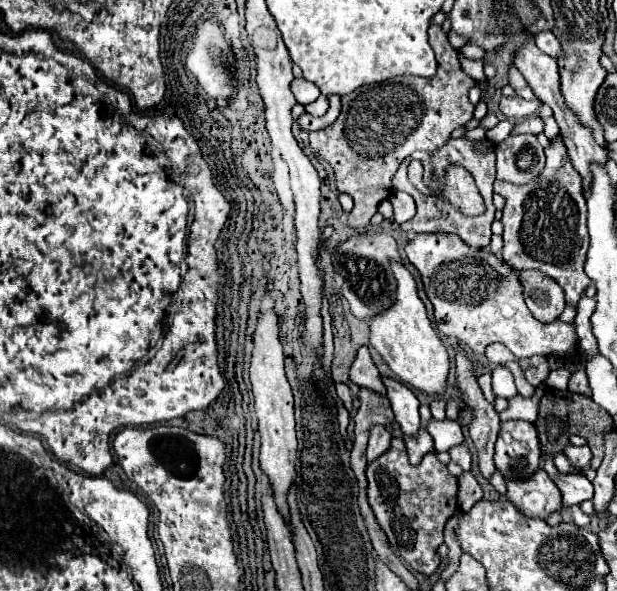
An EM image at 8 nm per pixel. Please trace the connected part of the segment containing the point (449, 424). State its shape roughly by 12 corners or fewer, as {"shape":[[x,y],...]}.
{"shape":[[430,419],[436,453],[464,443],[458,421]]}

